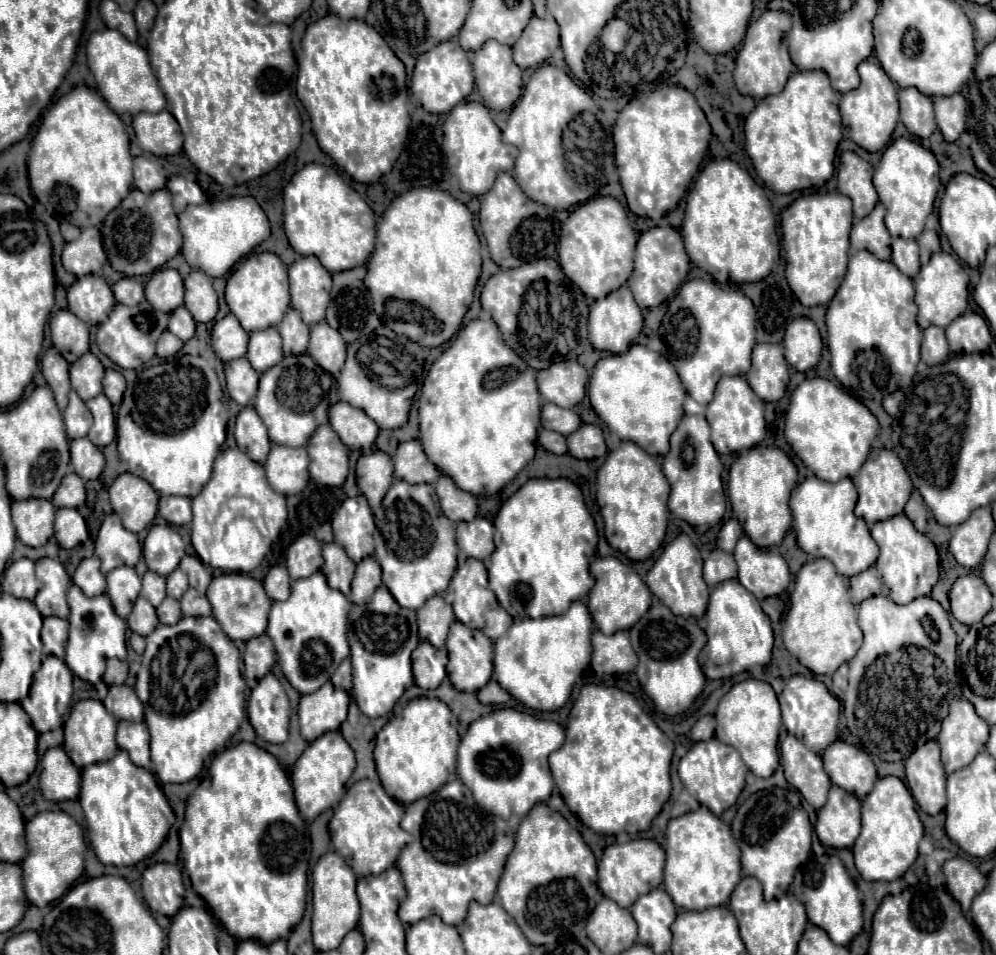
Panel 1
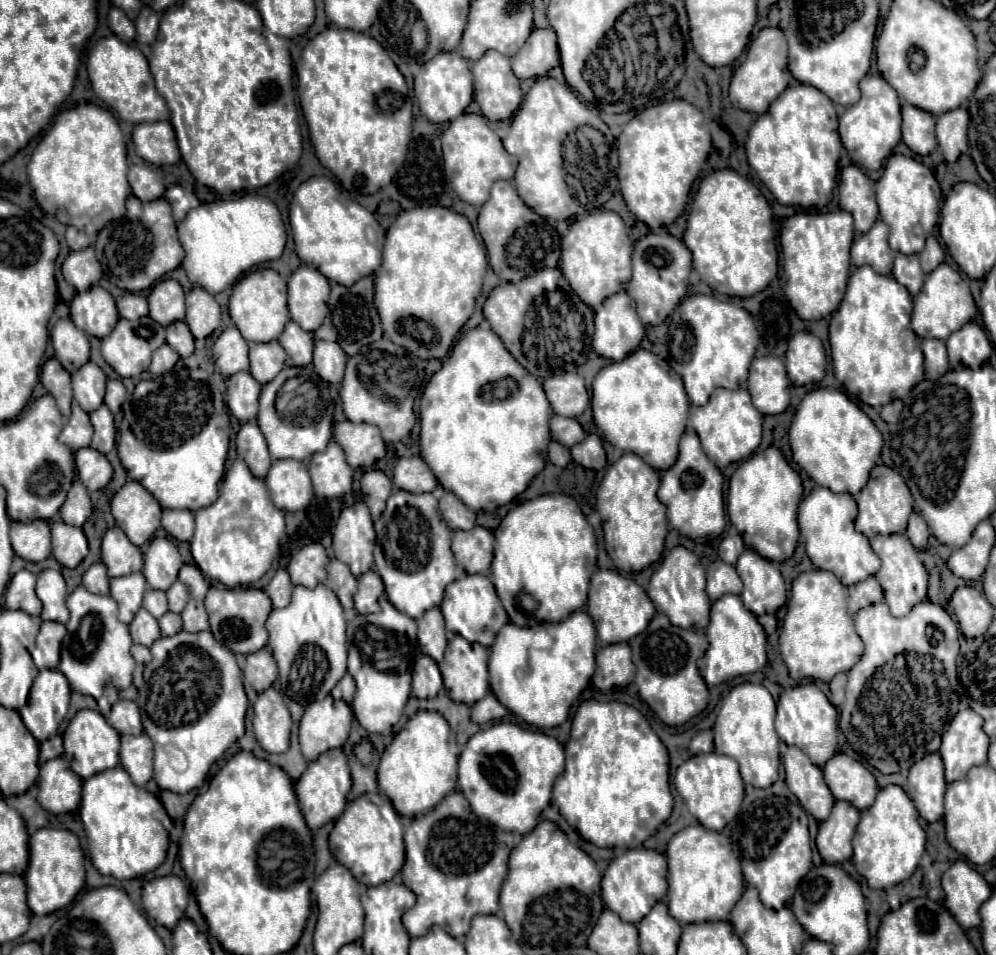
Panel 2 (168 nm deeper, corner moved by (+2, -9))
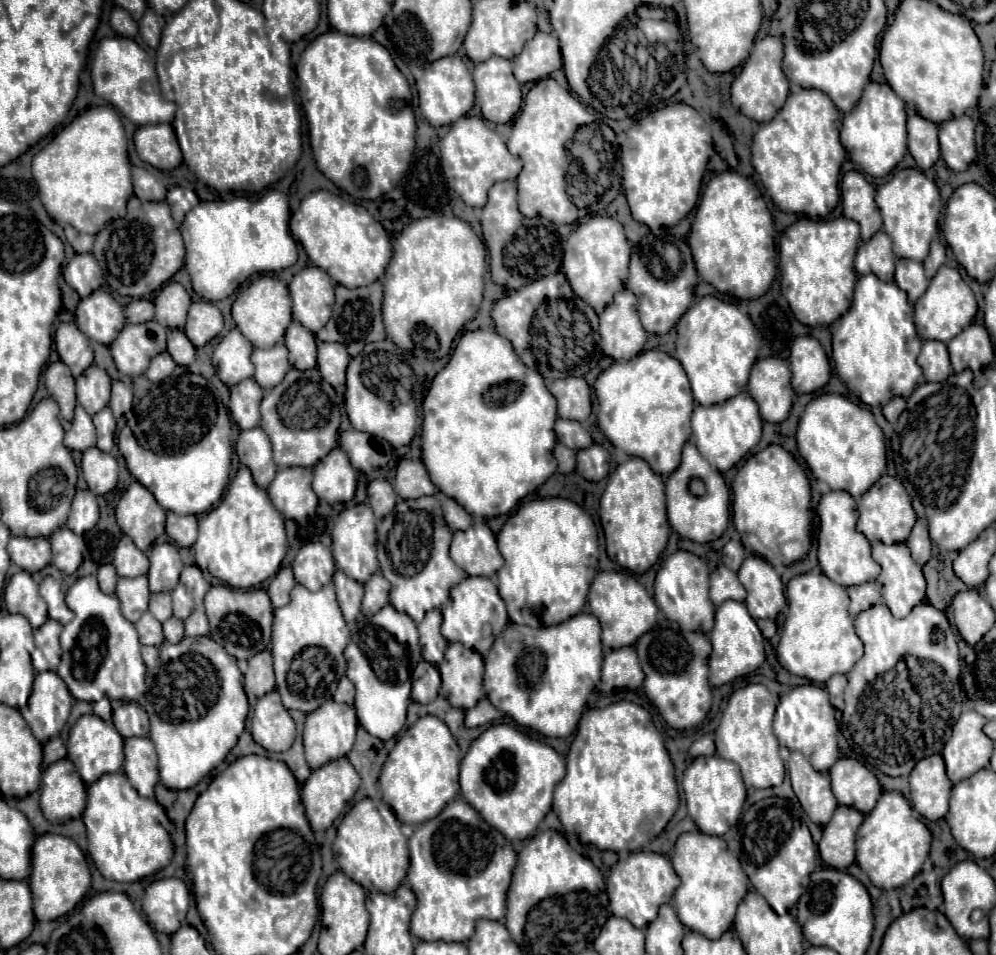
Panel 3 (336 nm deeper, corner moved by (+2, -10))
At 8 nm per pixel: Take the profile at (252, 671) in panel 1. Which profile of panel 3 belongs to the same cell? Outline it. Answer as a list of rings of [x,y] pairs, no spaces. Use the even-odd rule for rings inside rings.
[[[268,651],[256,653],[248,661],[248,671],[244,675],[244,689],[246,693],[252,693],[256,697],[262,697],[274,691],[274,669],[272,669],[272,657]]]

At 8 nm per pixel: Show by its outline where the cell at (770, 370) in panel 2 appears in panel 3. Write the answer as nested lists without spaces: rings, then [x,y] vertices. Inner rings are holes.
[[[758,359],[752,365],[746,389],[758,401],[764,421],[782,423],[788,419],[794,389],[790,385],[790,369],[782,359]]]

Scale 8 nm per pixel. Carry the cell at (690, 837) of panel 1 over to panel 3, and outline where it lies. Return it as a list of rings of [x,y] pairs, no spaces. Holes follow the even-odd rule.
[[[694,831],[678,837],[672,865],[680,877],[680,887],[674,893],[674,909],[680,921],[704,937],[720,937],[732,927],[736,907],[748,891],[748,877],[742,873],[740,861],[728,851],[724,839]]]

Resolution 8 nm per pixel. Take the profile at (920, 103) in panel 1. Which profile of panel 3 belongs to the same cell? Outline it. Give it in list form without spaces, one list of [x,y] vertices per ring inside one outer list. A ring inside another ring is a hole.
[[[908,117],[908,151],[920,169],[930,169],[940,159],[938,125],[924,117]]]

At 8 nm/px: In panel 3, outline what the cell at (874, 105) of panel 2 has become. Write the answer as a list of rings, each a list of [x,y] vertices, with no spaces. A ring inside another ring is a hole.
[[[870,81],[864,87],[858,107],[844,115],[842,145],[848,157],[872,177],[886,177],[906,155],[906,103],[890,89],[888,83]]]

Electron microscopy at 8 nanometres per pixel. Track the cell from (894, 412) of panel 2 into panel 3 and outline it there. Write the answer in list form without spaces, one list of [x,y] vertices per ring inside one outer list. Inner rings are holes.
[[[894,397],[894,399],[890,399],[884,407],[882,407],[882,411],[884,411],[884,417],[894,425],[896,421],[898,421],[898,417],[900,417],[900,413],[906,409],[906,401],[902,399],[902,397]]]

